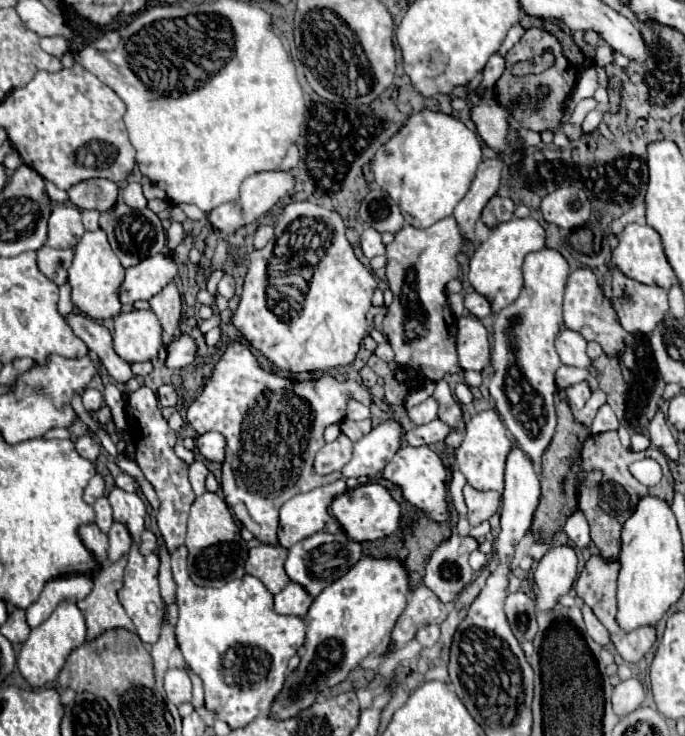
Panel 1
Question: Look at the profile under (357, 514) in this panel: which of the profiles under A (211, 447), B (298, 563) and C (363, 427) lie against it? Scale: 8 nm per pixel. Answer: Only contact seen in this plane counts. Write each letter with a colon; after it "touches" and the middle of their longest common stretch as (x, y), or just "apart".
A: apart
B: touches (350, 537)
C: apart

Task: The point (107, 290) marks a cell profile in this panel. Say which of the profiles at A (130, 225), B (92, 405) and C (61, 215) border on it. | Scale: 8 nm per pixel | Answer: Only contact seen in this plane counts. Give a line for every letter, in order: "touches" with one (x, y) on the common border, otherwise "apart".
A: touches (111, 248)
B: apart
C: touches (79, 240)

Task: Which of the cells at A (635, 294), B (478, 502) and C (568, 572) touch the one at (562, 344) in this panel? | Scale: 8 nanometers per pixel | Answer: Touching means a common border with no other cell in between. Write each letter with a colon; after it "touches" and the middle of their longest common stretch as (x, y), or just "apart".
A: apart
B: apart
C: apart

